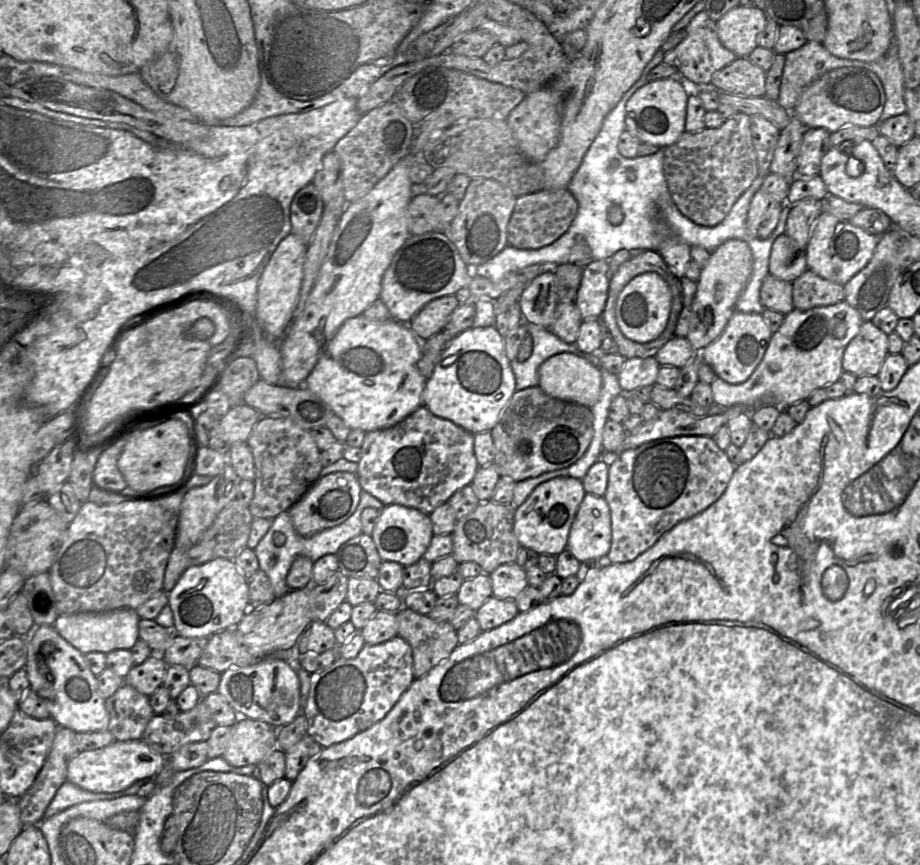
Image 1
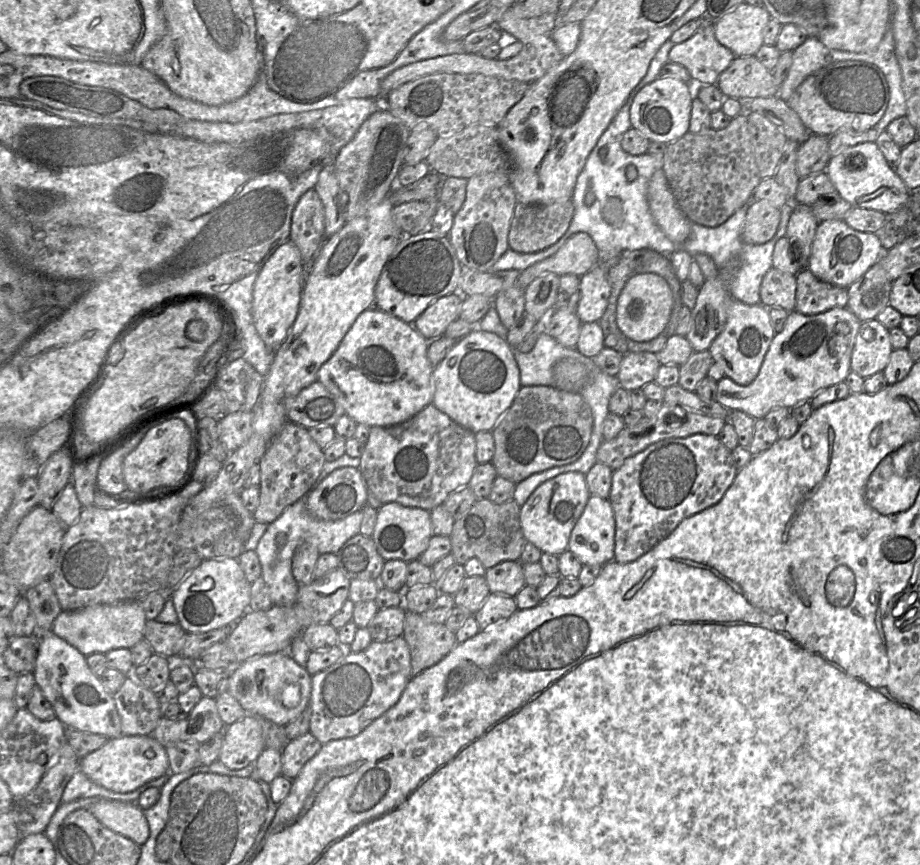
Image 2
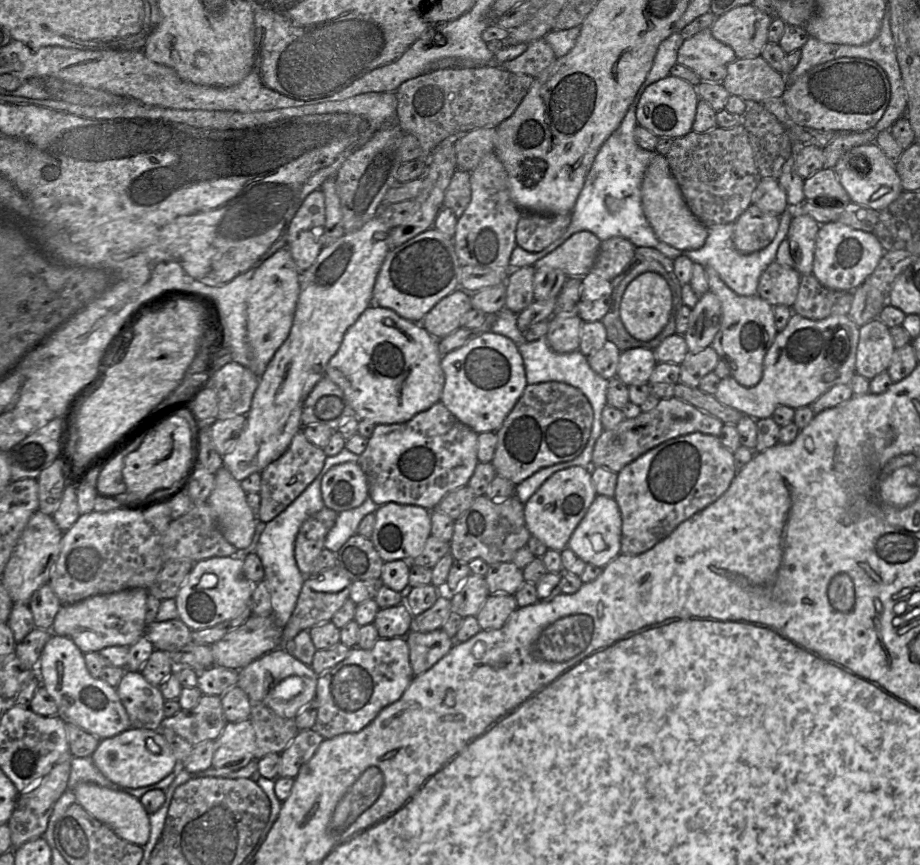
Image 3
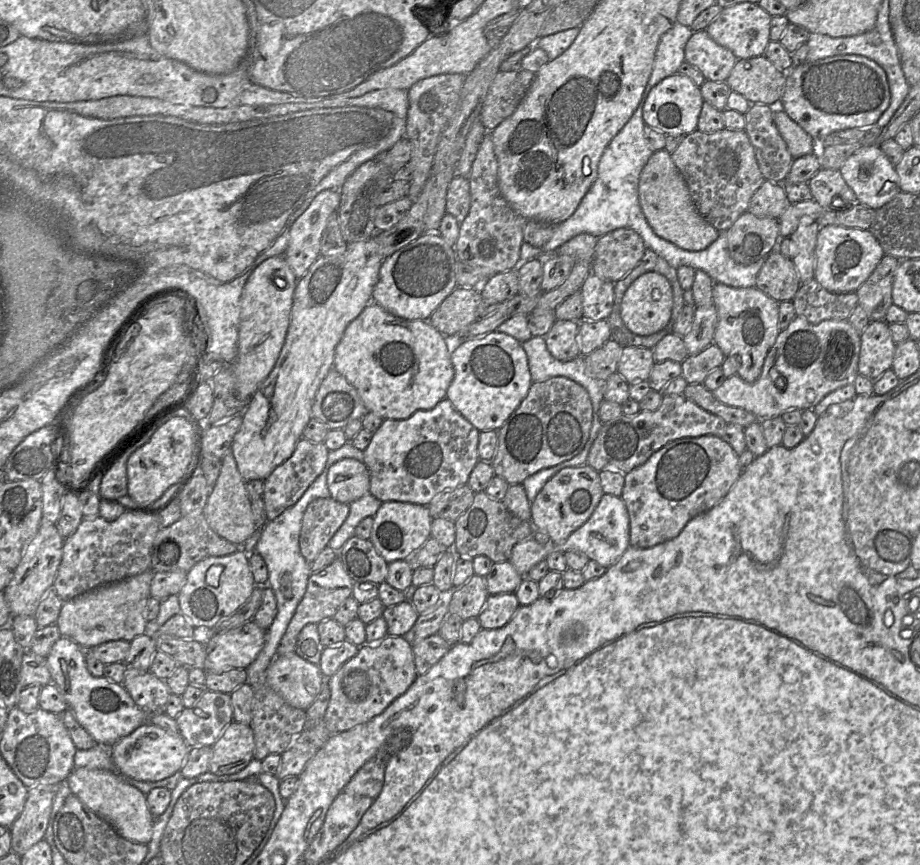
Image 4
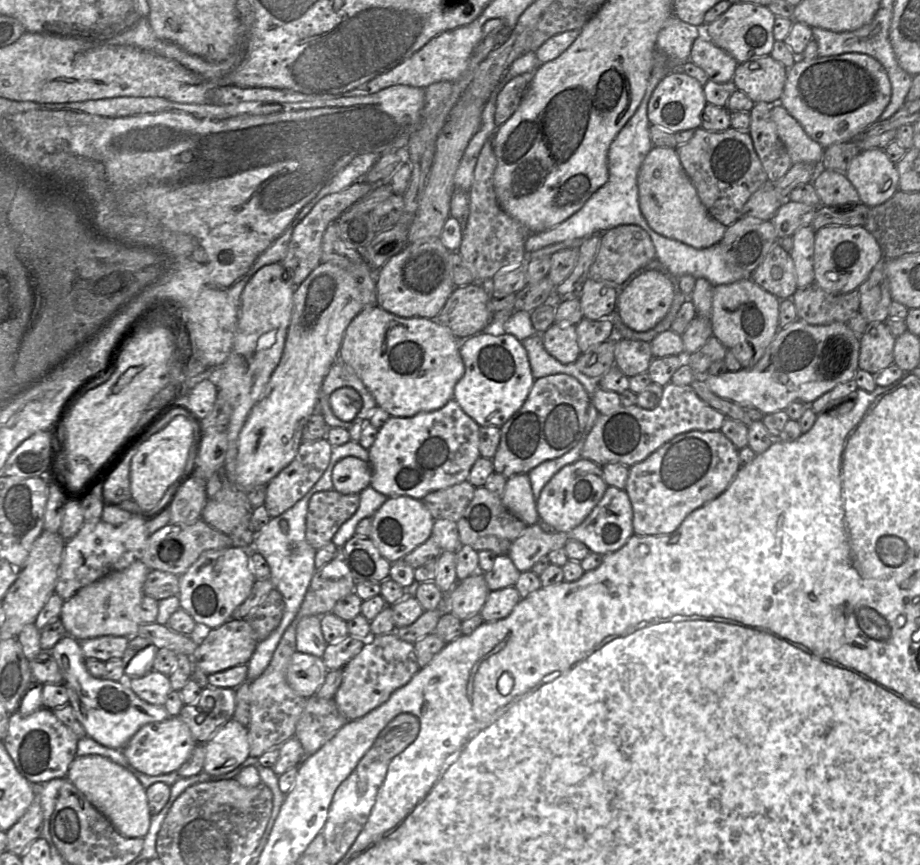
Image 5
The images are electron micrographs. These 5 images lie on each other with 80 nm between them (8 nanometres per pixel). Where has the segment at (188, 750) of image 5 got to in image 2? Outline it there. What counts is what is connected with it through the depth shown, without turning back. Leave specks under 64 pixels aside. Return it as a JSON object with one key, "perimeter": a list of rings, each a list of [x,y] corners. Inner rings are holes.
{"perimeter":[[[151,735],[110,738],[99,749],[78,759],[80,770],[91,782],[115,793],[131,792],[169,772],[166,748]]]}

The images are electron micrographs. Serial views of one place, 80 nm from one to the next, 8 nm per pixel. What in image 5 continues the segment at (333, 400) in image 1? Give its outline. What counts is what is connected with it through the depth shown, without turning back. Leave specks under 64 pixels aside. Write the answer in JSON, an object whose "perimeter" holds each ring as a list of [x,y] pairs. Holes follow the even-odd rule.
{"perimeter":[[[378,305],[364,308],[345,330],[339,360],[348,365],[376,401],[377,407],[393,417],[412,417],[420,412],[433,412],[453,399],[454,387],[465,373],[458,338],[436,319],[403,318]]]}

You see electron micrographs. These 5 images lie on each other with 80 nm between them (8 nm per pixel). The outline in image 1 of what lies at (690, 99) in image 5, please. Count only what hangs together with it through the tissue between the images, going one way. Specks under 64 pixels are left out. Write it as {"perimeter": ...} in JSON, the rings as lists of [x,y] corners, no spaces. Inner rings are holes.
{"perimeter":[[[679,78],[659,79],[639,88],[626,104],[625,130],[641,143],[665,148],[674,144],[685,132],[687,100],[691,94],[692,82]]]}

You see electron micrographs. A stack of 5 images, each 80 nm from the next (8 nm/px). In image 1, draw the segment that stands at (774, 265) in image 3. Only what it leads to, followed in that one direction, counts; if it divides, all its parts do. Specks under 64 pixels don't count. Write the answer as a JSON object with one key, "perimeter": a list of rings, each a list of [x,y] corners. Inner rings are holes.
{"perimeter":[[[768,274],[760,288],[760,303],[764,309],[774,310],[785,316],[794,309],[792,295],[792,282]]]}

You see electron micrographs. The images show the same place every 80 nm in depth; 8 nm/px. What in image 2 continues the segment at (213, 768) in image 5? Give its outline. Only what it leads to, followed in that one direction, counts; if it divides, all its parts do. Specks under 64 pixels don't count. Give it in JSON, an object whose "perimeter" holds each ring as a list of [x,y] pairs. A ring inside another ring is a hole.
{"perimeter":[[[247,714],[224,728],[219,761],[230,769],[243,769],[254,764],[264,749],[259,717]]]}

